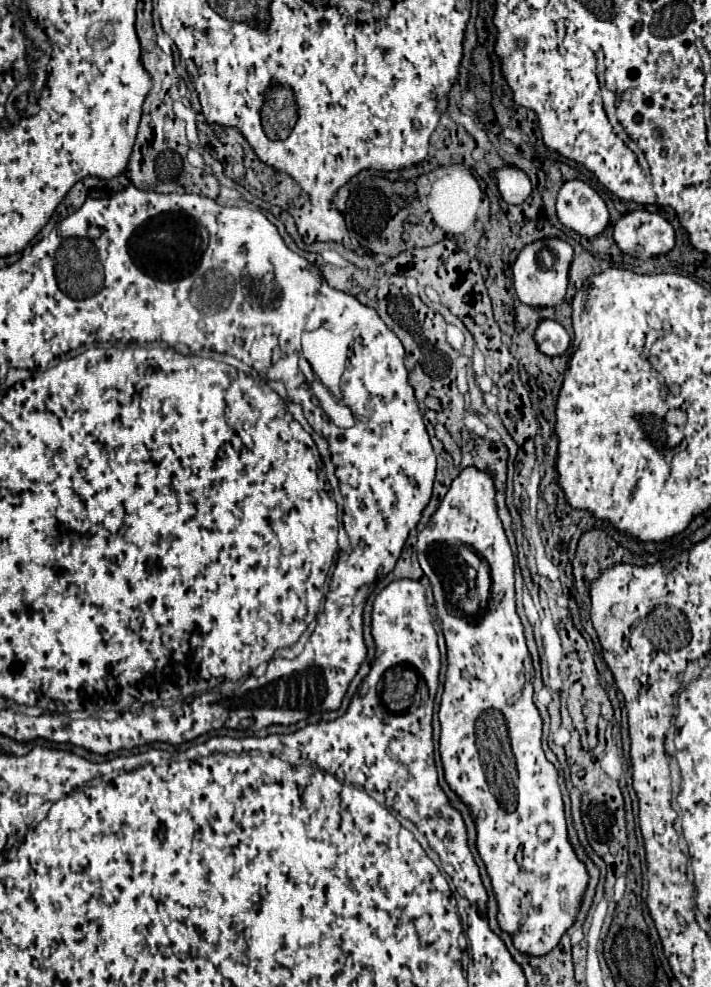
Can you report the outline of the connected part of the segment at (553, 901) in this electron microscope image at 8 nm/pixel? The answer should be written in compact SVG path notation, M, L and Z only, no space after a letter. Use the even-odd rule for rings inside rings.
M467 467L459 473L427 527L419 533L417 553L421 569L425 571L433 587L449 663L439 709L439 753L443 761L445 781L461 799L461 803L469 807L475 821L477 851L487 867L499 905L499 927L511 935L517 951L531 957L543 957L559 945L565 931L575 923L589 883L589 875L567 837L557 769L545 759L545 753L541 749L543 721L531 699L533 665L525 645L521 621L515 613L513 553L507 543L501 519L497 517L495 487L489 473L481 473L475 467ZM525 893L531 893L531 909L527 913L527 921L523 921L519 909L521 897Z

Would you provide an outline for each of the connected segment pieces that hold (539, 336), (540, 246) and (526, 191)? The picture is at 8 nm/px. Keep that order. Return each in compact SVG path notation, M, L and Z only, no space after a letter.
M541 321L535 331L535 341L539 351L549 357L563 355L569 347L569 335L557 321Z
M539 239L525 245L513 263L513 281L519 301L531 307L555 307L567 291L567 273L573 259L573 247L561 239Z
M511 165L499 167L493 171L493 177L497 181L499 193L508 204L521 204L529 195L531 195L531 181L529 177Z

